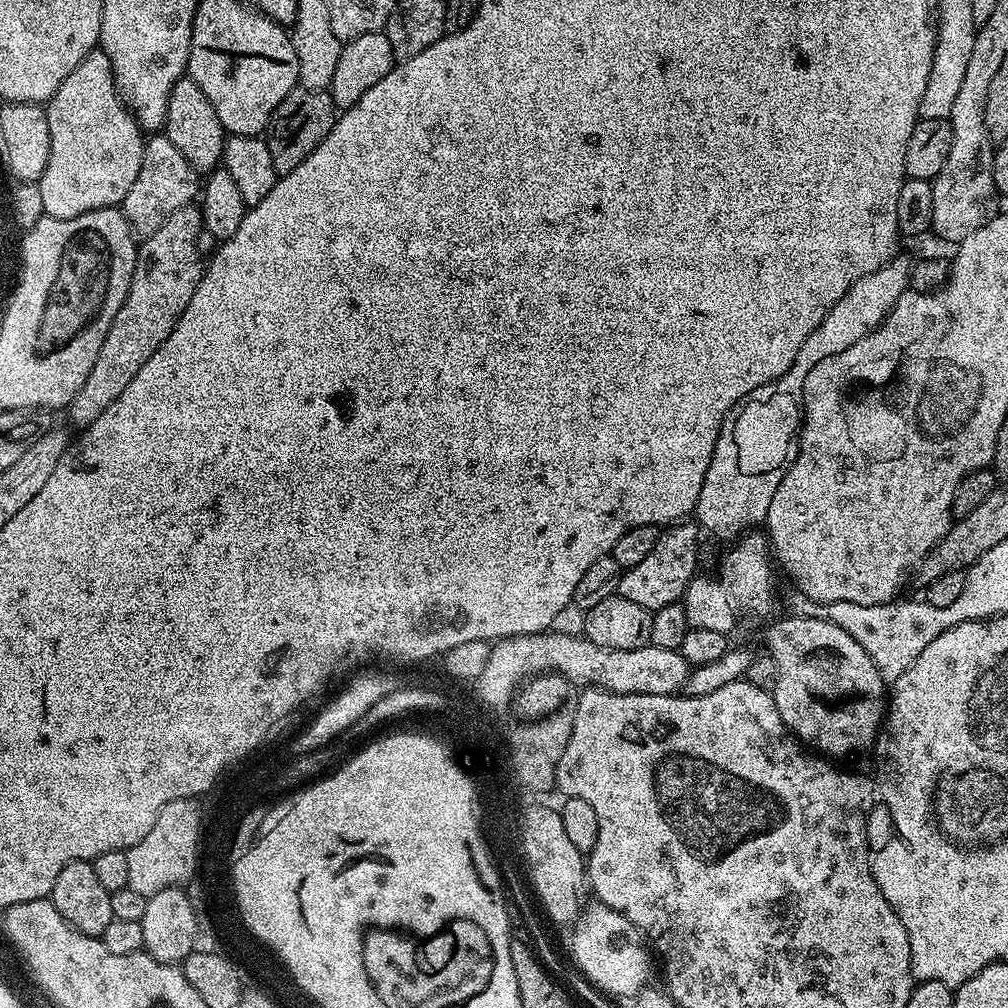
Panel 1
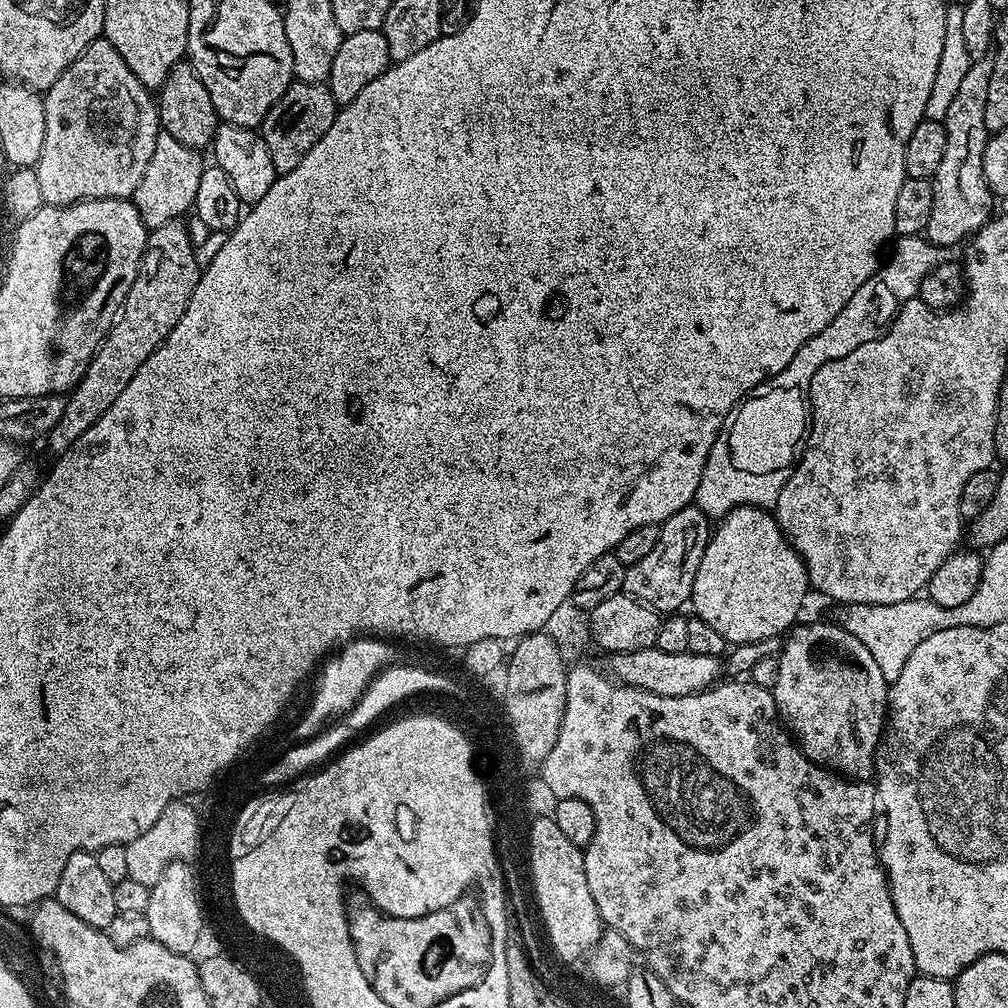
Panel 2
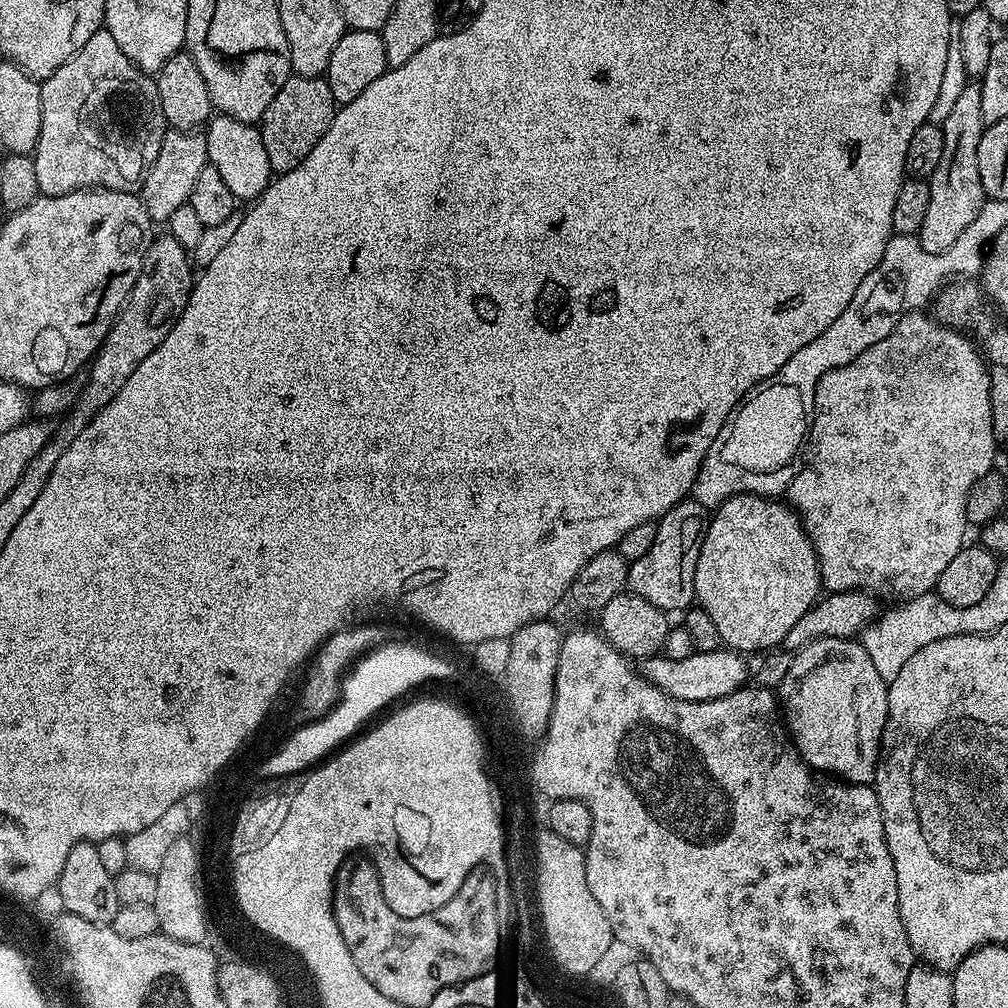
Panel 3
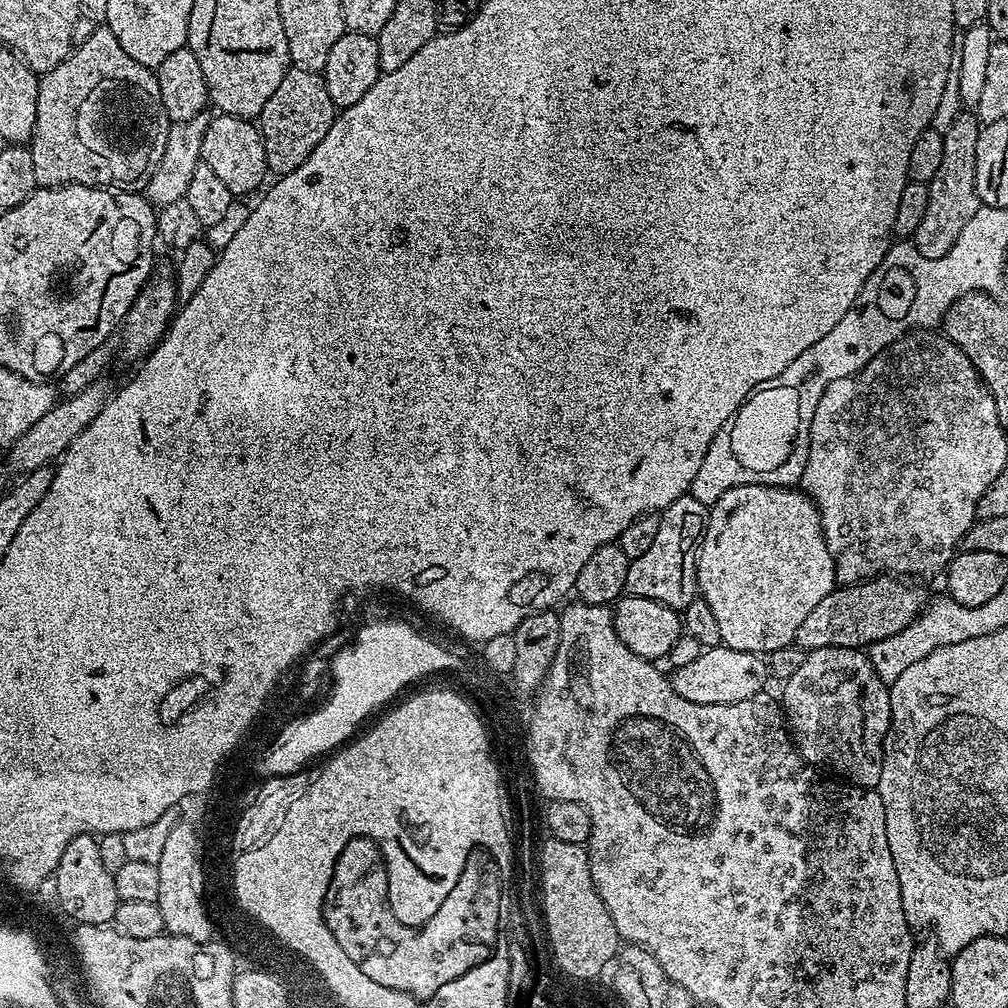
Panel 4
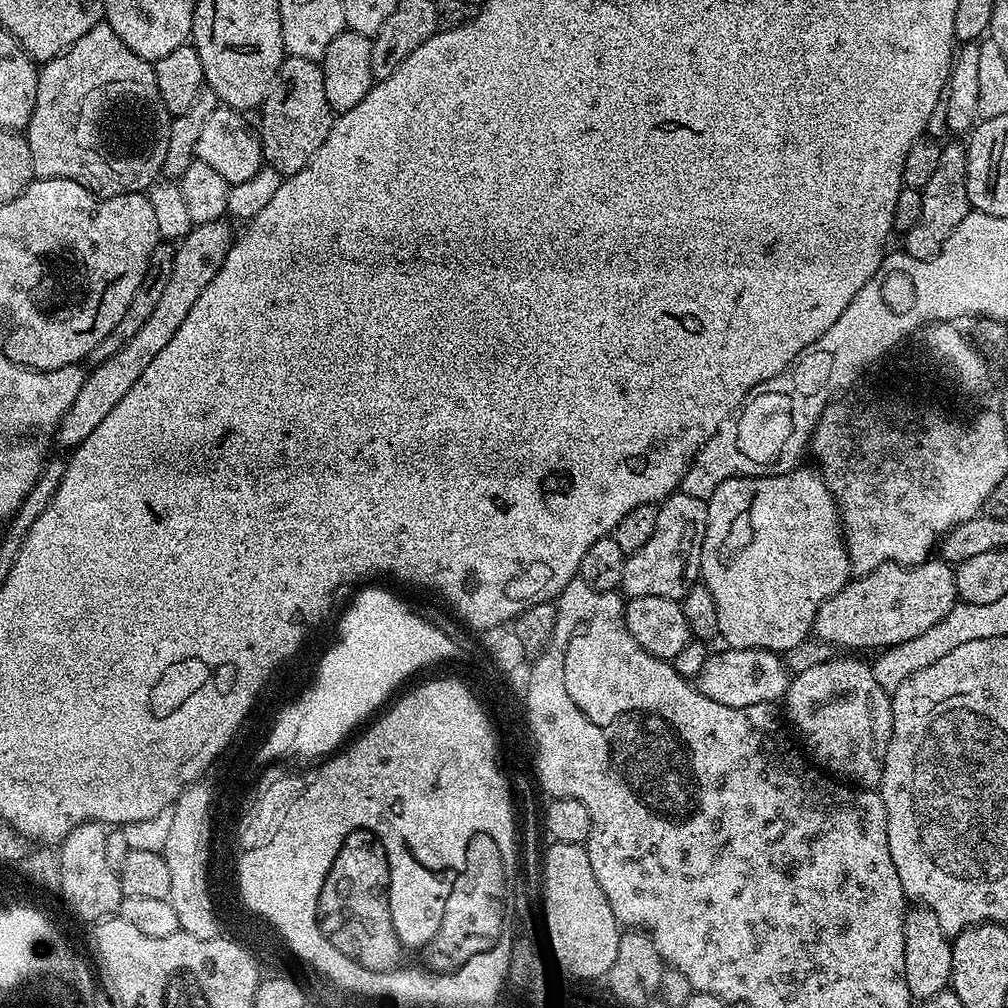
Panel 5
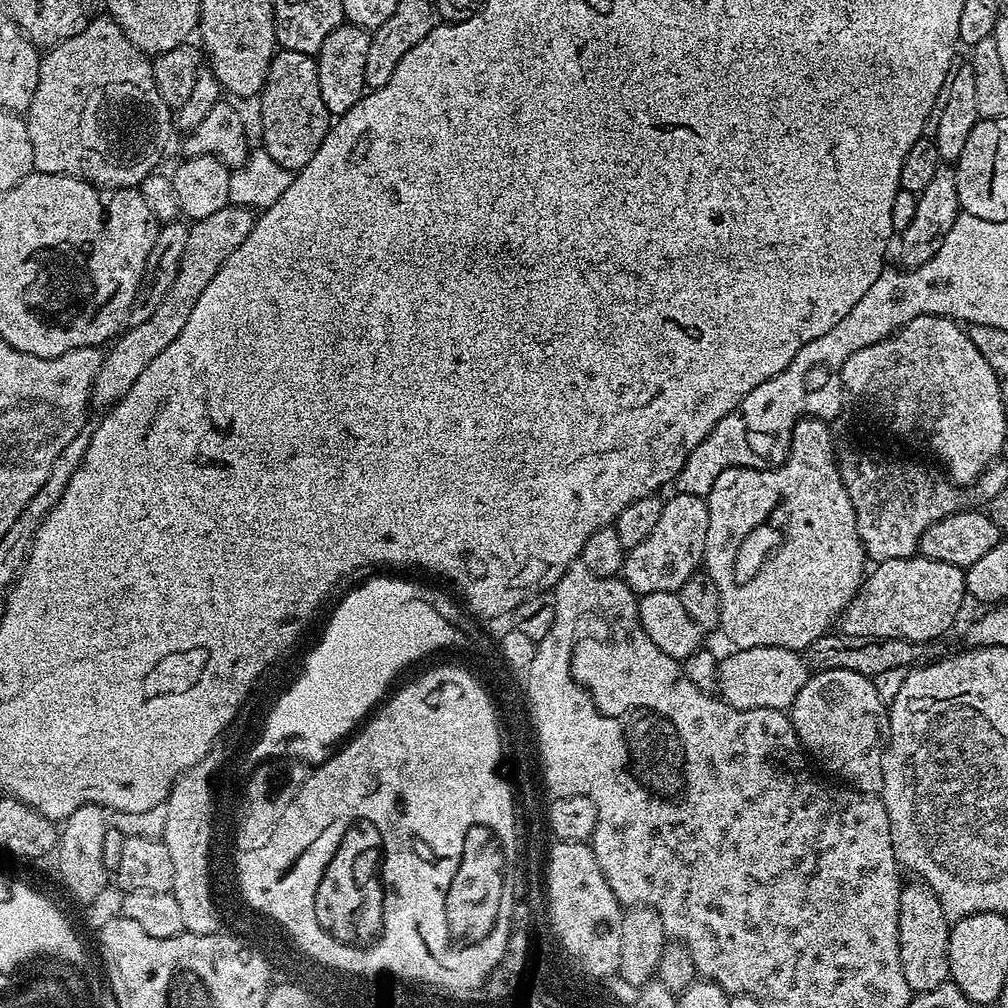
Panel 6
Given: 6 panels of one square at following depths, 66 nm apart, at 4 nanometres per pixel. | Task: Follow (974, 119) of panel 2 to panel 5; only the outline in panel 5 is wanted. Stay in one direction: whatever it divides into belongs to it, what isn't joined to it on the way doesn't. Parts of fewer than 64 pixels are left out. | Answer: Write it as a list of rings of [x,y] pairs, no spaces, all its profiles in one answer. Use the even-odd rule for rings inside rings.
[[[963,143],[947,144],[940,149],[938,166],[930,177],[930,182],[922,189],[922,214],[918,222],[909,232],[903,233],[904,250],[918,261],[931,260],[940,252],[941,246],[950,238],[955,228],[960,227],[962,218],[970,211],[966,194],[966,166],[968,165],[968,149]]]

